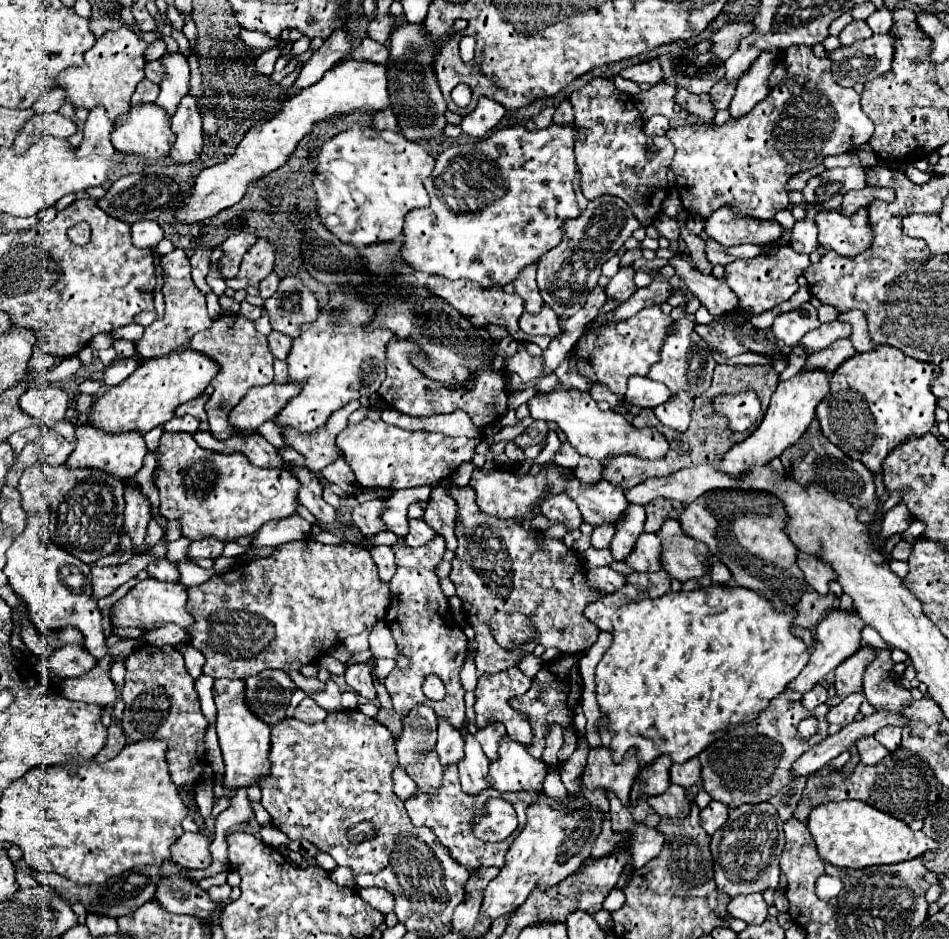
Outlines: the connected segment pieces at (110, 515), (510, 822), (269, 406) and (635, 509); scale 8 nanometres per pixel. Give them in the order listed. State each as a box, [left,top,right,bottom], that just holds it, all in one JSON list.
[[19,464,123,564],[472,798,517,842],[229,384,299,432],[611,506,645,562]]

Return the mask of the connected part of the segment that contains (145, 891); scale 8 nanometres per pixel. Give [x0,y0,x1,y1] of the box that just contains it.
[35,866,161,918]

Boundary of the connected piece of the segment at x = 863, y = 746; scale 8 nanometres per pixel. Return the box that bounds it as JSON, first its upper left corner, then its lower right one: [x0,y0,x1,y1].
[855,736,889,766]

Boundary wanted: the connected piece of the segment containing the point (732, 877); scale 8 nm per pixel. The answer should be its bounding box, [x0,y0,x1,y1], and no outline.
[711,802,785,896]

